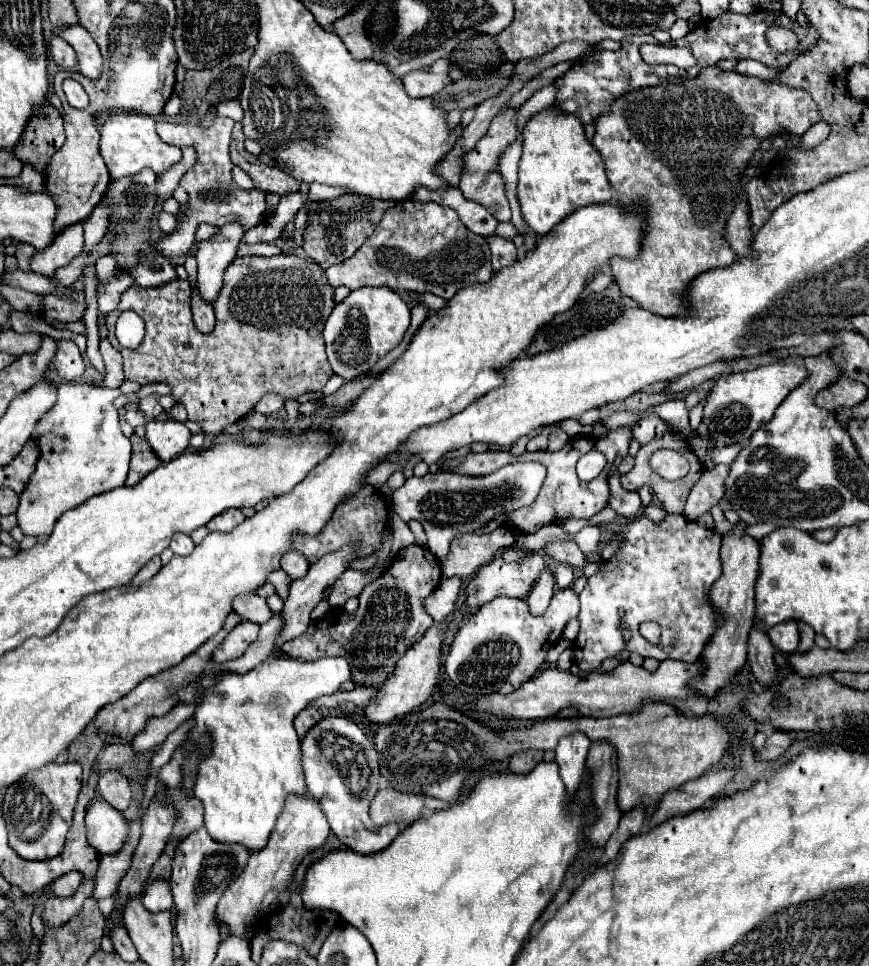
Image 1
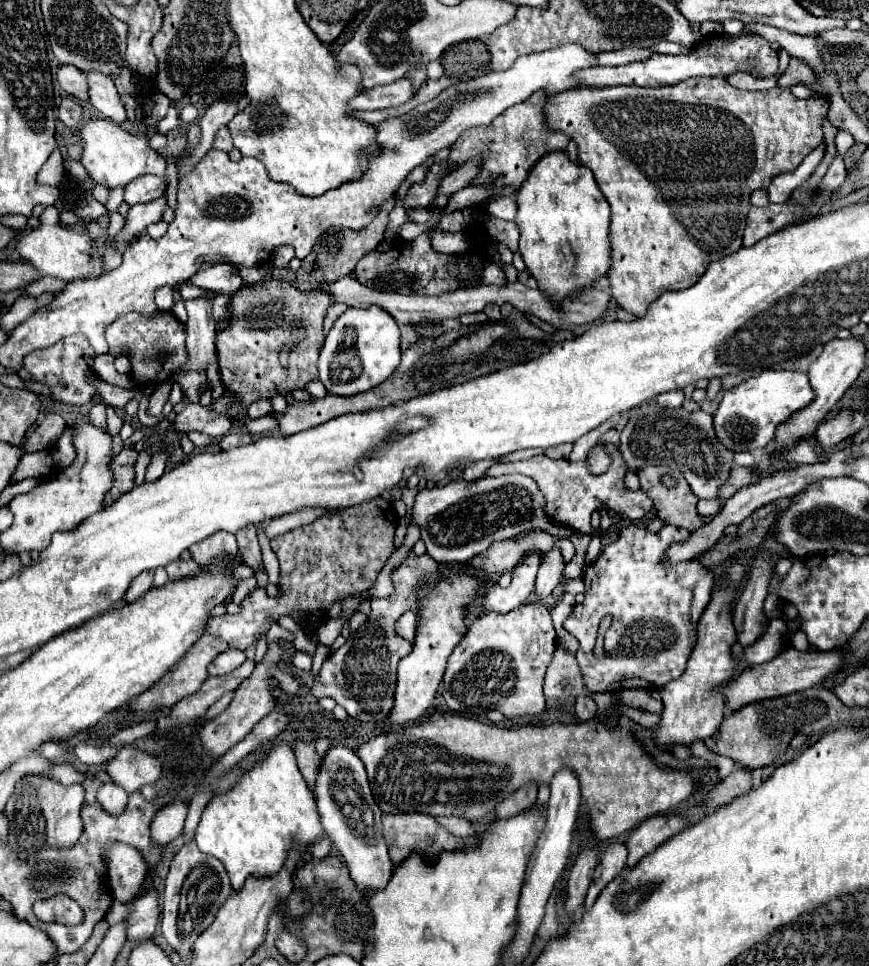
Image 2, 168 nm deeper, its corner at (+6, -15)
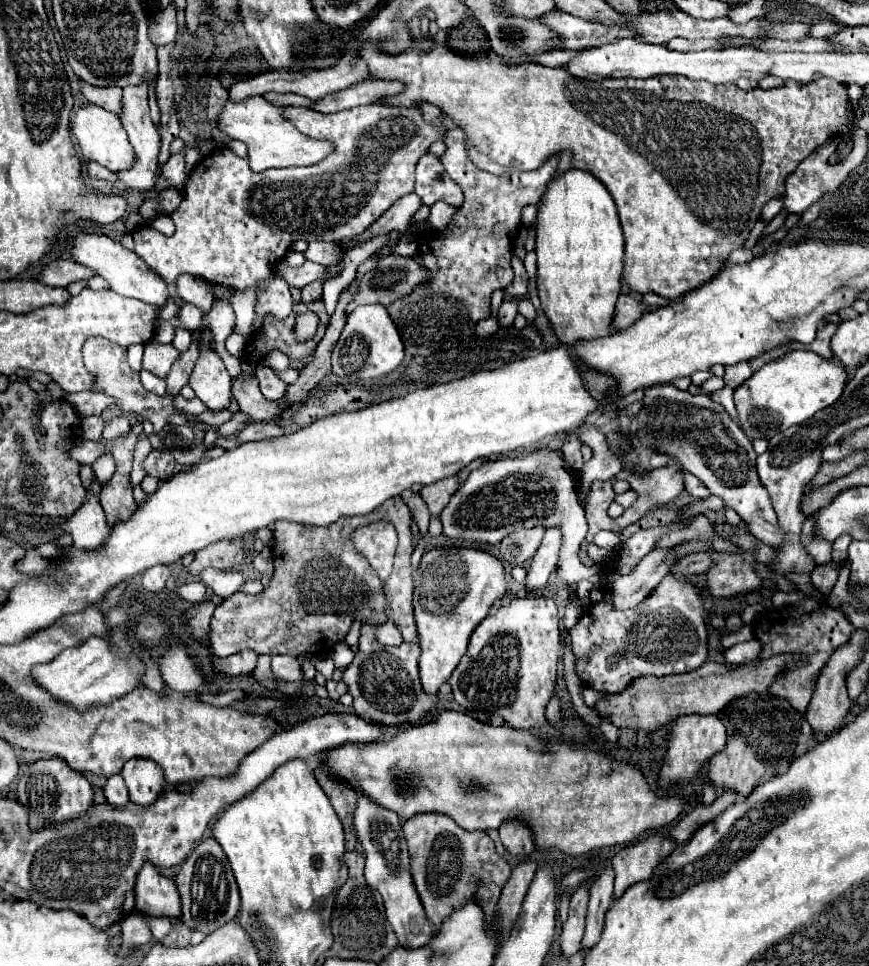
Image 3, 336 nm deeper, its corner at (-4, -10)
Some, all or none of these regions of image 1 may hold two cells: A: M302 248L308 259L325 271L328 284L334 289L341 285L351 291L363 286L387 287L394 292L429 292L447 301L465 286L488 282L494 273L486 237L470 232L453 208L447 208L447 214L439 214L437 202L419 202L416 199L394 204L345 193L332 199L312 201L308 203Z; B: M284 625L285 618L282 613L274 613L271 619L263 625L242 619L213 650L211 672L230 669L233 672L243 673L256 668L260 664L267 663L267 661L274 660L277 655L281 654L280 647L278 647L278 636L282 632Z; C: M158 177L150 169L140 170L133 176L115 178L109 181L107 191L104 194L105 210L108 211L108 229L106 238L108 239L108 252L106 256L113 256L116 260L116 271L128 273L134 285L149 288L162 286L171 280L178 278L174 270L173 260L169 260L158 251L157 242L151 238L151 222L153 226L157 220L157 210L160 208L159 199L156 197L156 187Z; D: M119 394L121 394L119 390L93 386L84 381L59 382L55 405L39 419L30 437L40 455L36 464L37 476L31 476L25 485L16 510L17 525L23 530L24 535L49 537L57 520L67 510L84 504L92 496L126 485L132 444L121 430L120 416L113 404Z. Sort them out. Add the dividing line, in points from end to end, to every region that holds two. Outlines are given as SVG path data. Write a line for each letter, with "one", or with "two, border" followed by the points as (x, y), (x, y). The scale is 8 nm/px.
A: two, border (395, 204), (380, 217), (373, 231), (356, 251), (339, 263), (334, 263), (323, 270)
B: two, border (260, 625), (257, 637), (239, 657), (226, 662), (214, 662), (211, 664)
C: one
D: one

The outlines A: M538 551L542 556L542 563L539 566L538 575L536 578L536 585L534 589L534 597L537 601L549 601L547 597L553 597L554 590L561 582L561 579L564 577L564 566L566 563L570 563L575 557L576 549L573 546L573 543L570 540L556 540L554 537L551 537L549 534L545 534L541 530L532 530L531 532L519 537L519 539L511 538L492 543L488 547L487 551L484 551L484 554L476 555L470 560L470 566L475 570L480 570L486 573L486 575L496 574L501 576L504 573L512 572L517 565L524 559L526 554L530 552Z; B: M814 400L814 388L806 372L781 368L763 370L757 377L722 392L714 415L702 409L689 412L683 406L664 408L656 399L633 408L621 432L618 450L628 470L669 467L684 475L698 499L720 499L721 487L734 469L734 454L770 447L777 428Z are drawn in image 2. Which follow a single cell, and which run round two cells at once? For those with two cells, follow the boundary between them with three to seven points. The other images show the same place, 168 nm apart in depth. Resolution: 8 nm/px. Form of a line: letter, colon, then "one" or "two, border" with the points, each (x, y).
A: two, border (543, 555), (553, 546), (556, 546), (561, 551), (562, 557), (566, 562)
B: two, border (714, 415), (712, 424), (716, 436), (734, 453)

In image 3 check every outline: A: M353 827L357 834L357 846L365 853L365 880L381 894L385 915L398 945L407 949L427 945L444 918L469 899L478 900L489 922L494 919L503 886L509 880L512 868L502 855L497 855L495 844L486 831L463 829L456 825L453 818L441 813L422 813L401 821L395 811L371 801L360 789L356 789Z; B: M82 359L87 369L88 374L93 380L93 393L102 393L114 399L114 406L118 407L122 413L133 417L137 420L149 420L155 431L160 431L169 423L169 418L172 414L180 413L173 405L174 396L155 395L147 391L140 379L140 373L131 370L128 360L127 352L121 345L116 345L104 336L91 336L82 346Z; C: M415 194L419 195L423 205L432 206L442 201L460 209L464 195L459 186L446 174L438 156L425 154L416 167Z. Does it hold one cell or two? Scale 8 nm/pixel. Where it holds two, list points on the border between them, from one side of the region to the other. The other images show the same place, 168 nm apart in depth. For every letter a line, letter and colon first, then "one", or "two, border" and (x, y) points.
A: two, border (402, 821), (401, 831), (409, 856), (410, 876), (420, 904), (428, 919), (436, 928)
B: one
C: one

